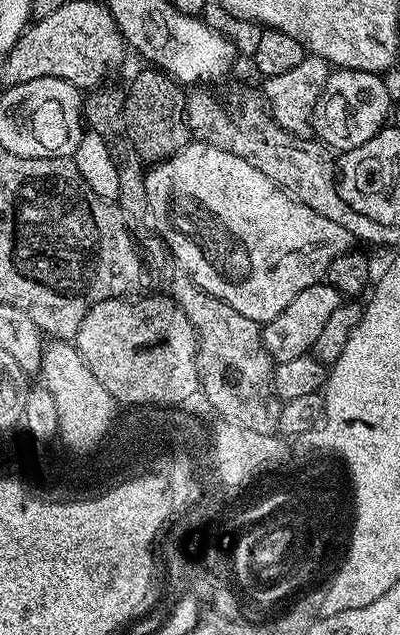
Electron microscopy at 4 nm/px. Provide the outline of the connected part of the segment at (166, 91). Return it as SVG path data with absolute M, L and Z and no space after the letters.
M145 68L141 70L125 90L125 109L123 111L123 130L130 146L142 163L156 164L172 158L173 155L189 145L191 135L189 123L185 120L186 91L180 90L178 83L163 70Z

